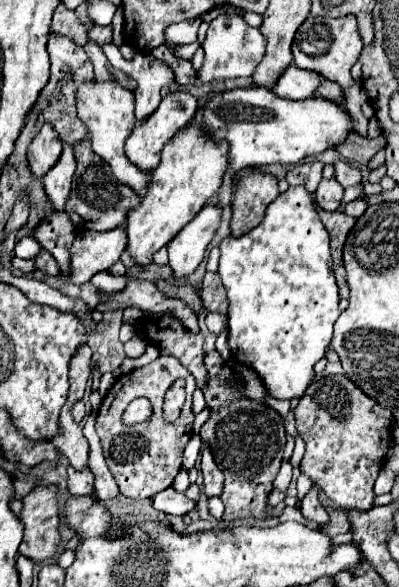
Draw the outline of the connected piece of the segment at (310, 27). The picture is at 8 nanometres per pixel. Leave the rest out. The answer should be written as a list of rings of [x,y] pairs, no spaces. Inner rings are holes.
[[[308,16],[306,22],[298,28],[296,36],[294,36],[294,44],[292,44],[292,54],[294,54],[294,64],[302,70],[312,70],[316,74],[320,74],[322,78],[336,82],[344,88],[346,92],[346,108],[352,112],[354,118],[354,130],[358,136],[366,138],[366,130],[368,130],[368,120],[364,118],[360,106],[364,102],[368,102],[366,92],[360,88],[358,82],[352,80],[350,76],[350,68],[356,64],[360,52],[362,52],[362,40],[360,40],[360,32],[356,28],[356,20],[354,16],[344,16],[344,18],[314,18]]]

